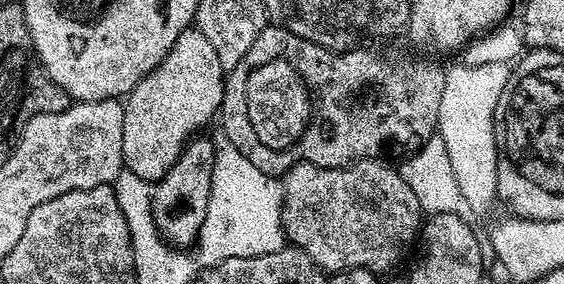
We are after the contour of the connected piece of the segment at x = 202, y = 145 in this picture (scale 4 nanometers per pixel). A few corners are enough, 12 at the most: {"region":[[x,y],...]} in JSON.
{"region":[[191,137],[157,182],[151,214],[172,247],[205,223],[216,142]]}

